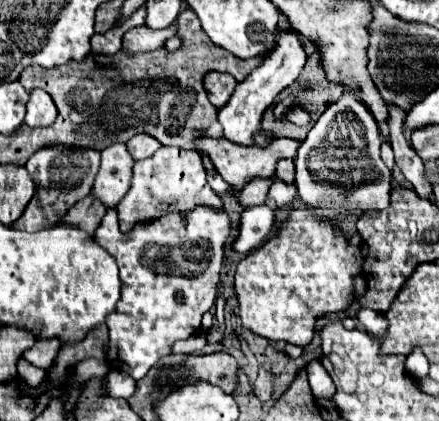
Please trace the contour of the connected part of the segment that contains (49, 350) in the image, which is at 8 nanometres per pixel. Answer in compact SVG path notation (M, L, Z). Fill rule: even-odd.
M45 340L45 342L35 344L33 348L29 348L23 356L25 356L25 360L27 360L27 362L31 362L33 366L49 368L59 348L61 348L61 344L57 344L55 340Z

